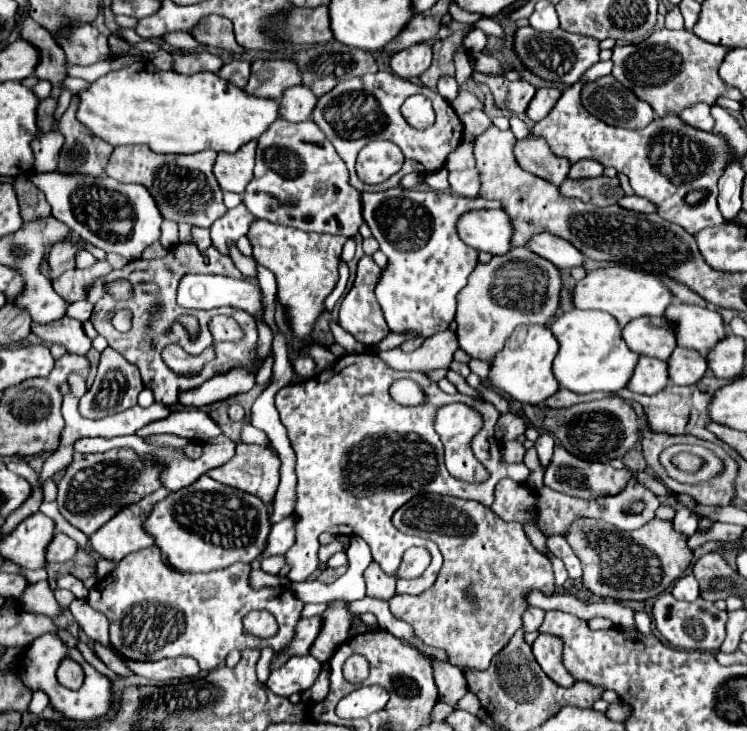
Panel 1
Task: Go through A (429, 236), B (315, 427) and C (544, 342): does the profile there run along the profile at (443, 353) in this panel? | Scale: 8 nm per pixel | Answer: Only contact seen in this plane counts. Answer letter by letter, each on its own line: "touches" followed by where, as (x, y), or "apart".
A: touches (436, 333)
B: touches (398, 369)
C: apart

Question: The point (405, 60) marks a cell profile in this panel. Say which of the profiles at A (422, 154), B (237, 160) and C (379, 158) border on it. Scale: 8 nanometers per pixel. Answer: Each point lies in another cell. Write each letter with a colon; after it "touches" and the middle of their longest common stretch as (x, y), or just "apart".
A: touches (400, 76)
B: apart
C: apart

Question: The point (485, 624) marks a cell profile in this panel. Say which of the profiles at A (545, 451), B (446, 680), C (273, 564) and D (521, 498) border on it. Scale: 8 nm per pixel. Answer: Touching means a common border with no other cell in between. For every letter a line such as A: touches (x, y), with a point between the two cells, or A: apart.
A: apart
B: touches (455, 666)
C: apart
D: touches (503, 518)

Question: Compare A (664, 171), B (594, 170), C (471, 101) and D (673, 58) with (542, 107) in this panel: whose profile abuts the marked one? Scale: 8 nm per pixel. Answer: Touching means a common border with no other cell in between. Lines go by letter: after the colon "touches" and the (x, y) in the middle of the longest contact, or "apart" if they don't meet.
A: touches (551, 109)
B: apart
C: apart
D: apart

